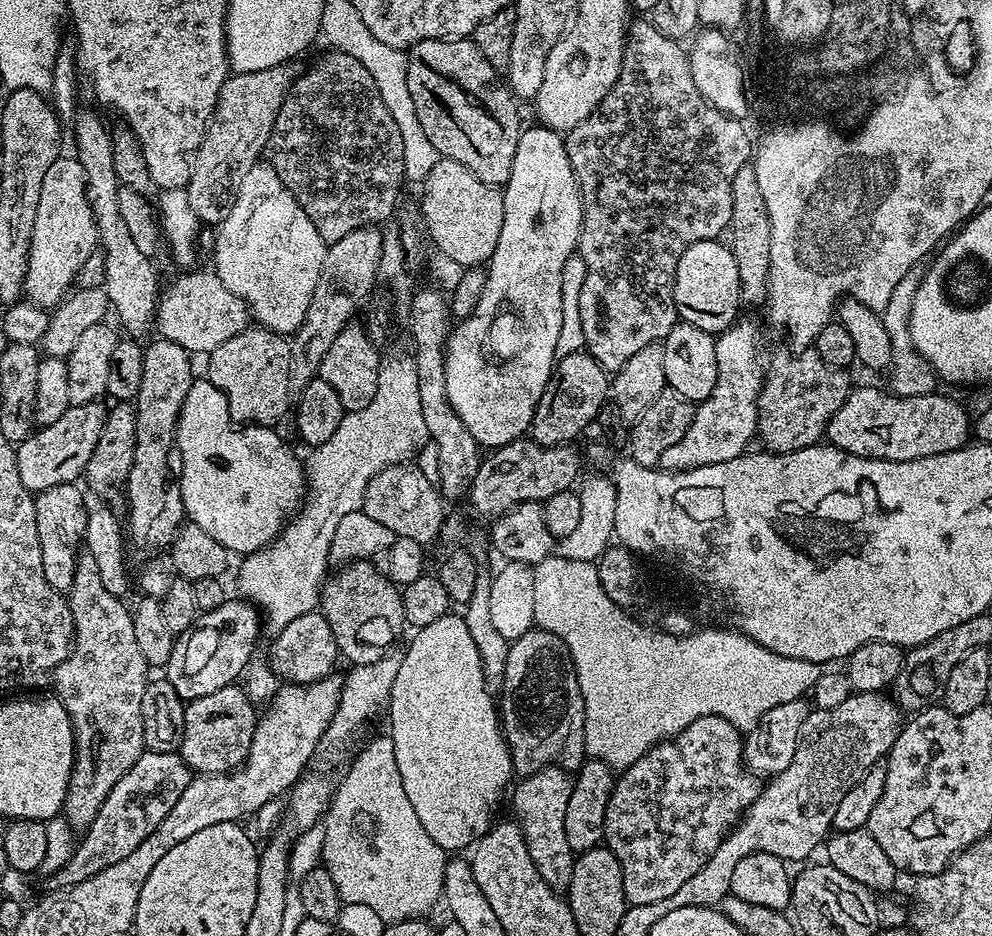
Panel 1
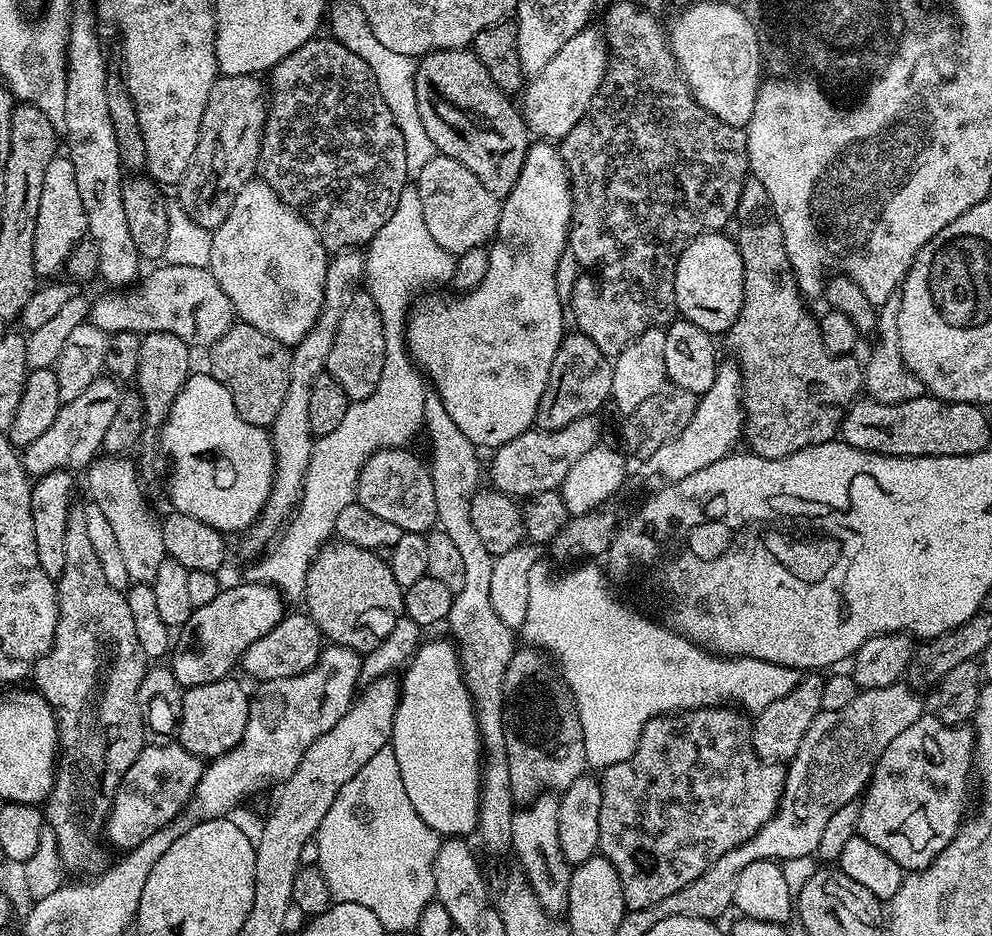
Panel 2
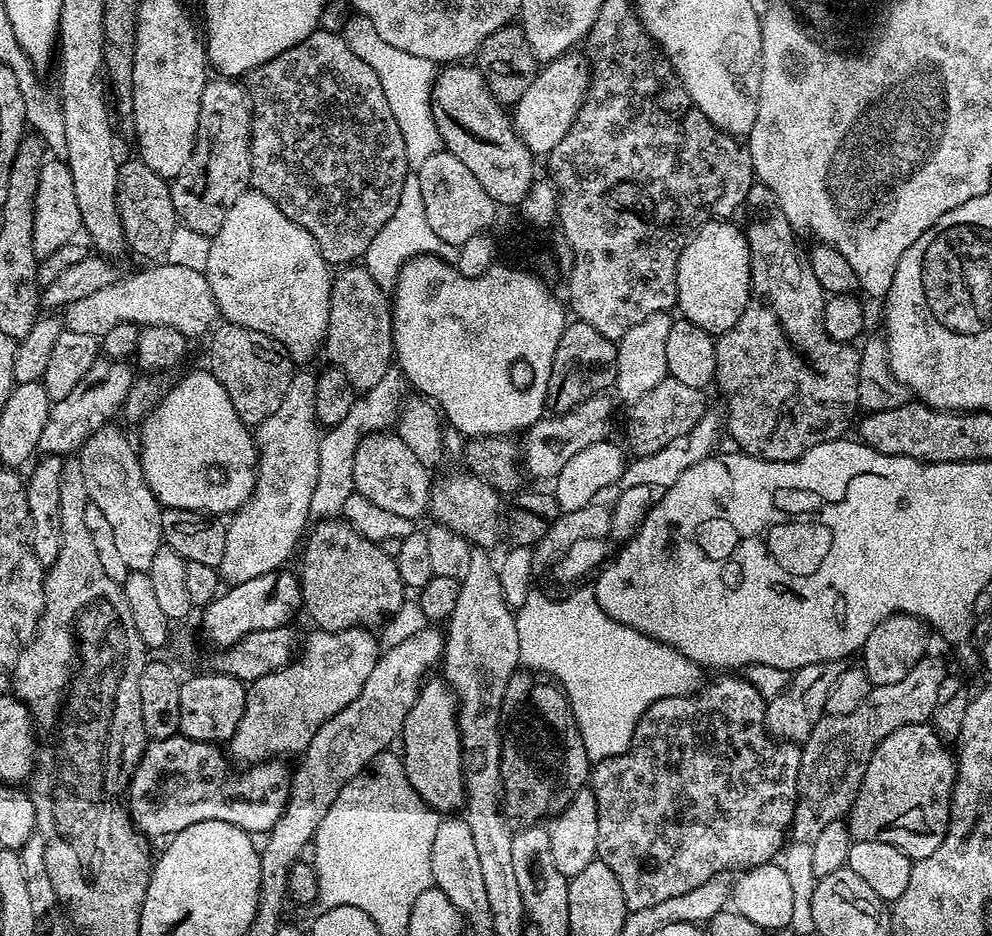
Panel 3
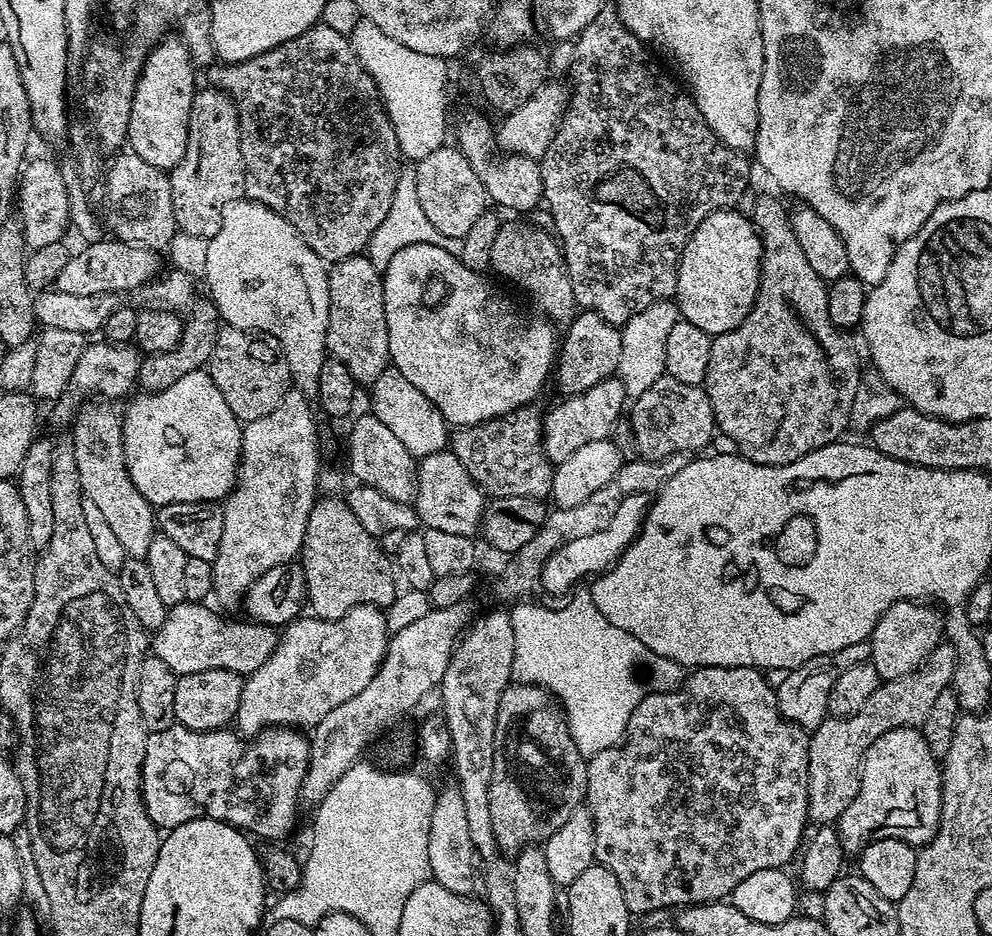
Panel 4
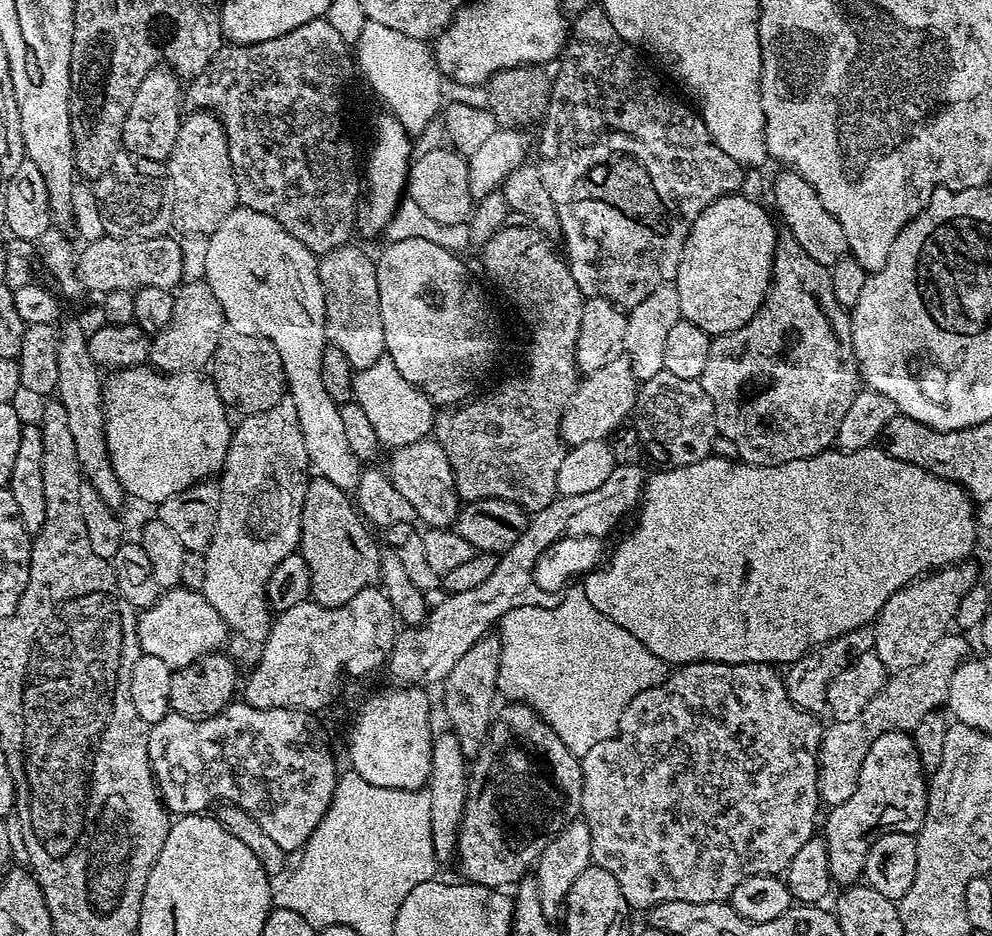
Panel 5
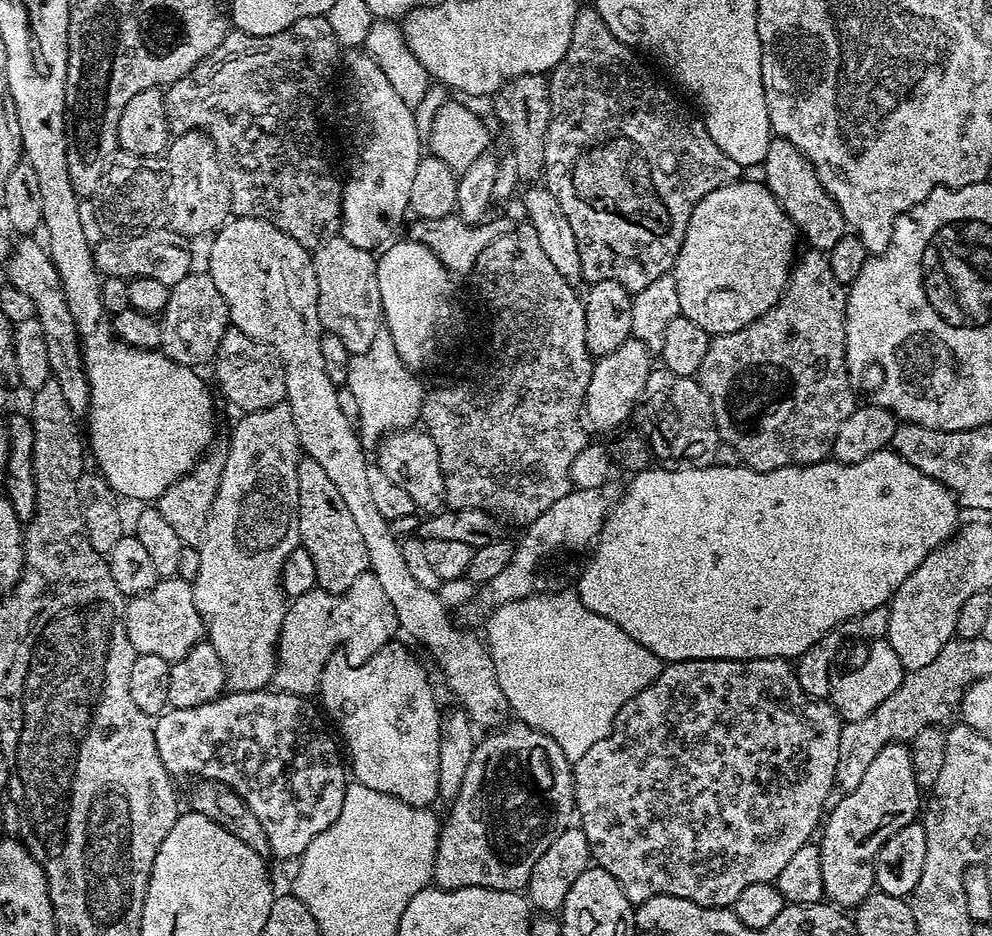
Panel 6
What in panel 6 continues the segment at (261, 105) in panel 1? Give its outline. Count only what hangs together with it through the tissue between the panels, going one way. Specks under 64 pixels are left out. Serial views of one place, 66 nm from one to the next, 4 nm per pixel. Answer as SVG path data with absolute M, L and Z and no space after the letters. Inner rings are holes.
M194 131L173 135L166 153L166 171L168 174L167 227L191 238L207 232L215 234L228 223L233 215L234 193L214 142L206 133Z

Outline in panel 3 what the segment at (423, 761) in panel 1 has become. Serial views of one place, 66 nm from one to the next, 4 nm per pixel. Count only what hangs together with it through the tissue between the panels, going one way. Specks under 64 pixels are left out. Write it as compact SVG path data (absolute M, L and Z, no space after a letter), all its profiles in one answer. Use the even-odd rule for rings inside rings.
M443 678L420 686L420 697L410 706L402 733L402 759L410 786L438 814L456 814L464 807L464 771L460 723L456 720L456 693Z

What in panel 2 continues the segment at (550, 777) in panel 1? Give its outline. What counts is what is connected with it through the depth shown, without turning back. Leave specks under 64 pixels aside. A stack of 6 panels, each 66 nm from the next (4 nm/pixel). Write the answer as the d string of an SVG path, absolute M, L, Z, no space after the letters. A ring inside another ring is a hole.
M552 794L542 795L531 804L523 805L512 817L510 845L511 852L516 854L520 862L519 871L527 878L538 902L542 902L544 909L553 914L567 913L573 869L573 865L562 854L562 846L558 842L559 805L559 799Z

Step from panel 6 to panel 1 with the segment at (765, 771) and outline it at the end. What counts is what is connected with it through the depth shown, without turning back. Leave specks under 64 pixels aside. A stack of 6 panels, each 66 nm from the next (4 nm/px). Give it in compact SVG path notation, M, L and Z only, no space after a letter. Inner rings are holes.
M717 716L698 718L690 726L686 726L686 730L682 730L670 740L661 740L646 754L642 754L642 758L638 758L638 762L623 769L615 777L610 802L606 806L603 843L612 851L614 858L618 858L618 866L622 866L622 890L625 901L629 905L637 904L638 906L646 906L650 902L662 902L662 898L670 898L670 894L676 893L688 879L694 878L694 874L698 874L698 870L702 870L702 866L706 866L710 854L714 854L714 850L718 850L718 846L723 842L725 836L735 828L745 810L760 797L761 787L761 777L757 776L755 772L748 771L744 763L744 742L741 729L735 728L733 724Z

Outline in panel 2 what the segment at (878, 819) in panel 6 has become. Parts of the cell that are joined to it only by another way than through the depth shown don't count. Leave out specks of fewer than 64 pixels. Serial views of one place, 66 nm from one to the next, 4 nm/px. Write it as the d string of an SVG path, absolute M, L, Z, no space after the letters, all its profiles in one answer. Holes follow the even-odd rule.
M934 714L922 715L914 726L906 726L906 730L882 750L874 766L872 778L859 801L858 835L866 838L866 842L874 842L878 850L886 850L886 854L902 866L908 866L915 856L916 868L930 866L930 862L950 846L966 819L964 803L968 800L968 779L974 776L975 750L976 737L971 727L947 724Z

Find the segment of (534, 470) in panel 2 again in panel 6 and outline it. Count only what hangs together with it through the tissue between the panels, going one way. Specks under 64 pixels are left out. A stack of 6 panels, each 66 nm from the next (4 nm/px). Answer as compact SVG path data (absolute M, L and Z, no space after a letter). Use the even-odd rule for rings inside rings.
M629 338L626 342L622 342L622 346L618 346L618 350L599 357L593 363L583 411L587 423L593 429L596 427L598 431L604 432L603 434L610 434L627 421L624 420L627 416L629 419L635 413L636 404L640 401L640 395L646 386L646 378L654 367L652 360L654 360L653 353L649 352L641 340Z

